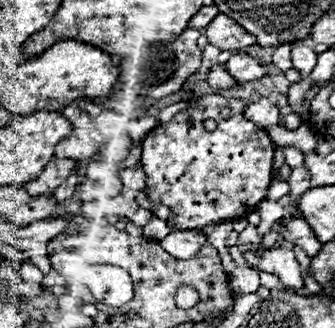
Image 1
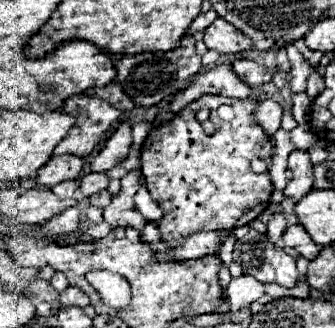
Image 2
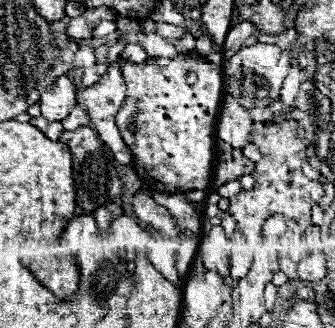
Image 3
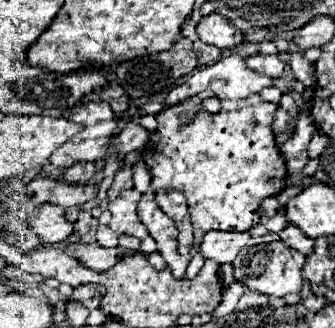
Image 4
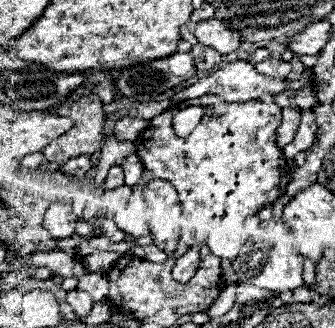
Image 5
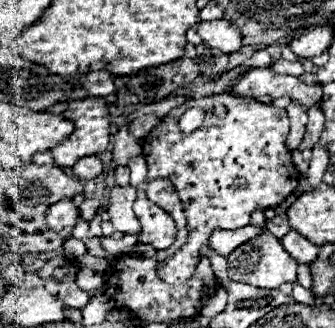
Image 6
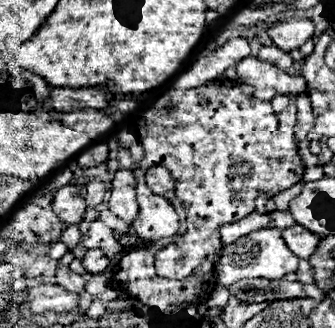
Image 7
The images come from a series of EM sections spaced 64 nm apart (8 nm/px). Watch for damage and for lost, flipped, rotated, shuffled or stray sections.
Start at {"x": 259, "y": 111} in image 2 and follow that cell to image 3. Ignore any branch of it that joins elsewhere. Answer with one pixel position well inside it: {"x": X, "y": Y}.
{"x": 136, "y": 53}

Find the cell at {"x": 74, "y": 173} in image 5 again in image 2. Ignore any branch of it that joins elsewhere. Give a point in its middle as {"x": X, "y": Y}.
{"x": 60, "y": 168}

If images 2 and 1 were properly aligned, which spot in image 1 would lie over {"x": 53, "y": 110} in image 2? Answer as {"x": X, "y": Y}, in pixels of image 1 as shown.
{"x": 52, "y": 114}

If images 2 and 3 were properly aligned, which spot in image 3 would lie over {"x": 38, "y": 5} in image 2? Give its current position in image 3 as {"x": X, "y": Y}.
{"x": 17, "y": 281}

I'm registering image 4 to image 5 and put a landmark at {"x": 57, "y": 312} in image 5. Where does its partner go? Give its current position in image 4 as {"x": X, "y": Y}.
{"x": 56, "y": 316}

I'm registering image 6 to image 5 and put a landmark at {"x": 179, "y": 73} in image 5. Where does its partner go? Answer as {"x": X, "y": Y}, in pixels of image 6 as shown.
{"x": 184, "y": 74}

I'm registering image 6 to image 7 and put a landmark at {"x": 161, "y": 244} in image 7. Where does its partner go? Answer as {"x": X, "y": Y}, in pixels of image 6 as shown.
{"x": 160, "y": 253}

